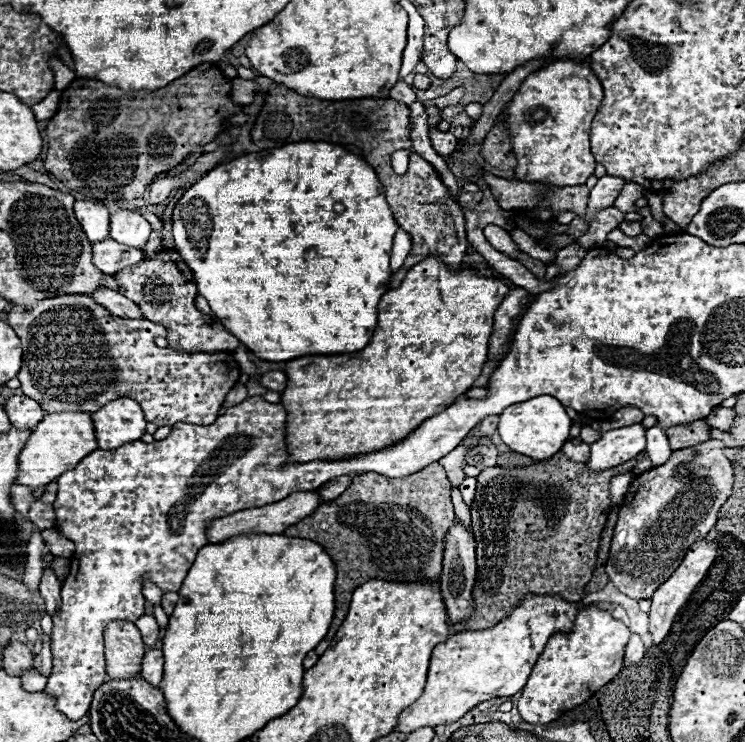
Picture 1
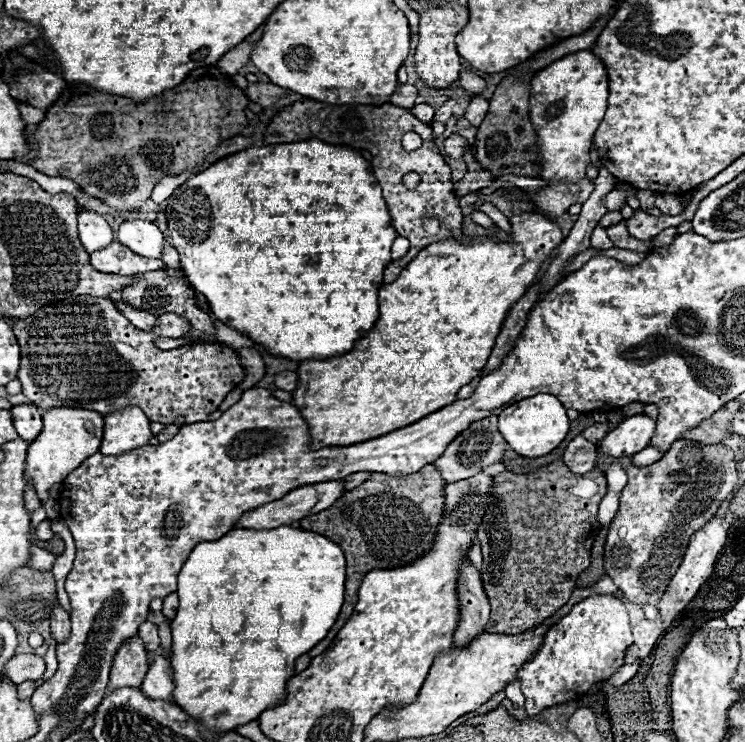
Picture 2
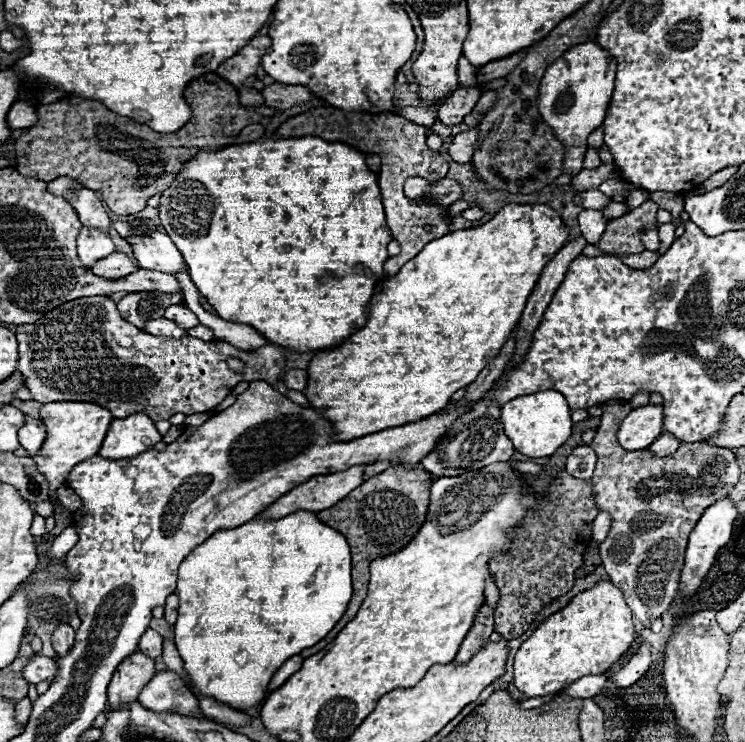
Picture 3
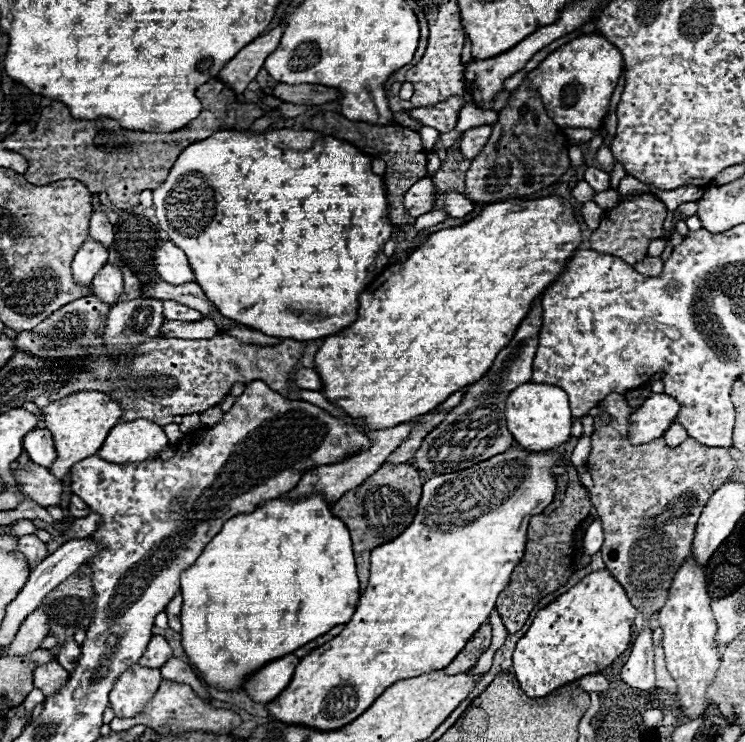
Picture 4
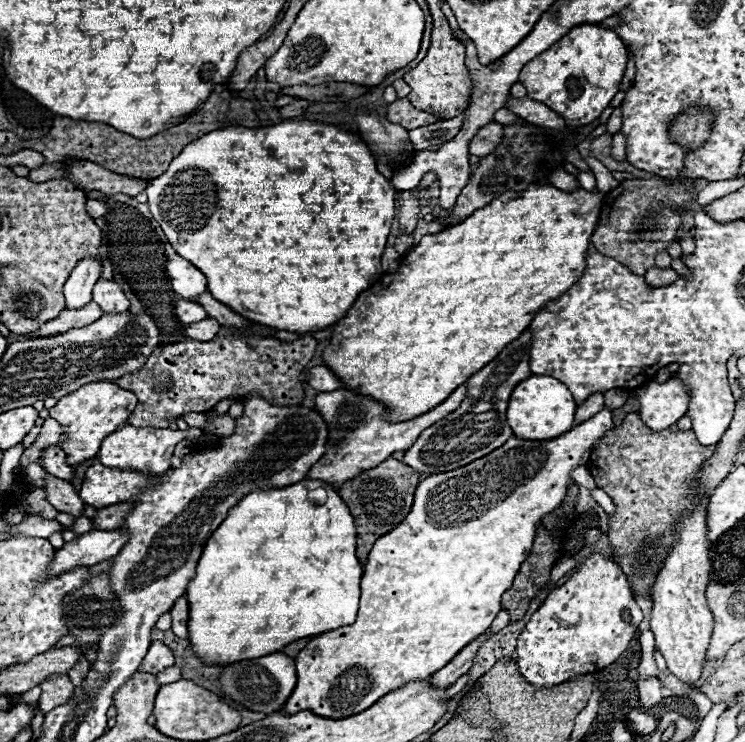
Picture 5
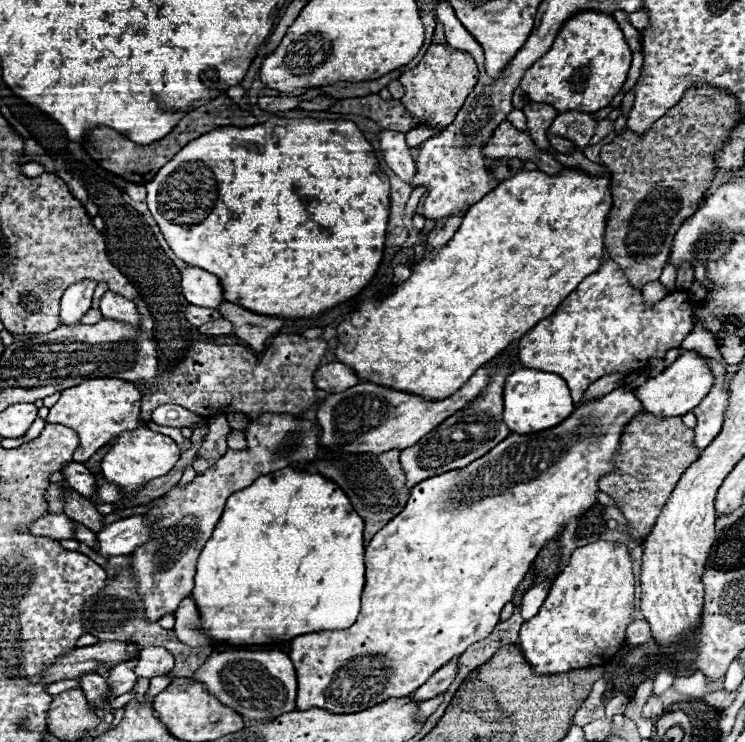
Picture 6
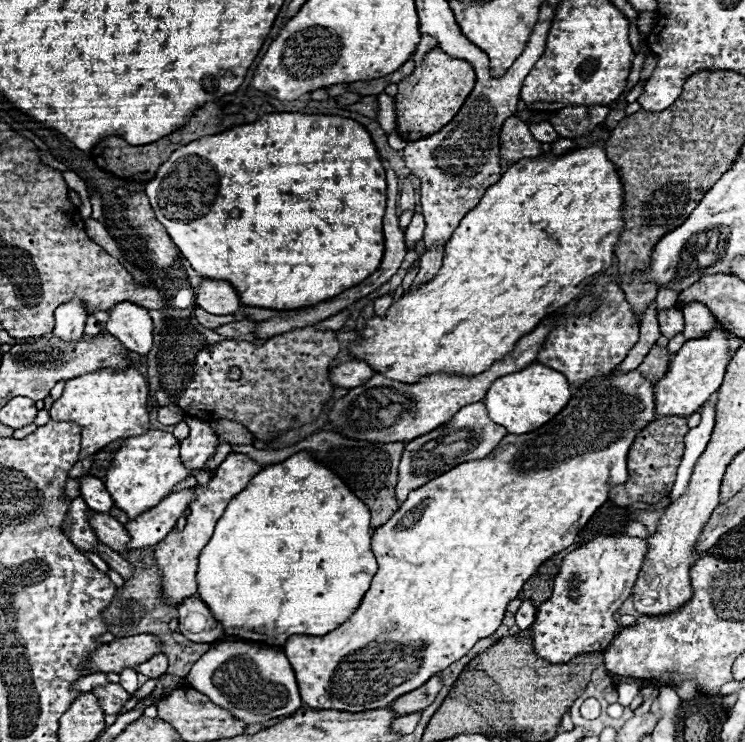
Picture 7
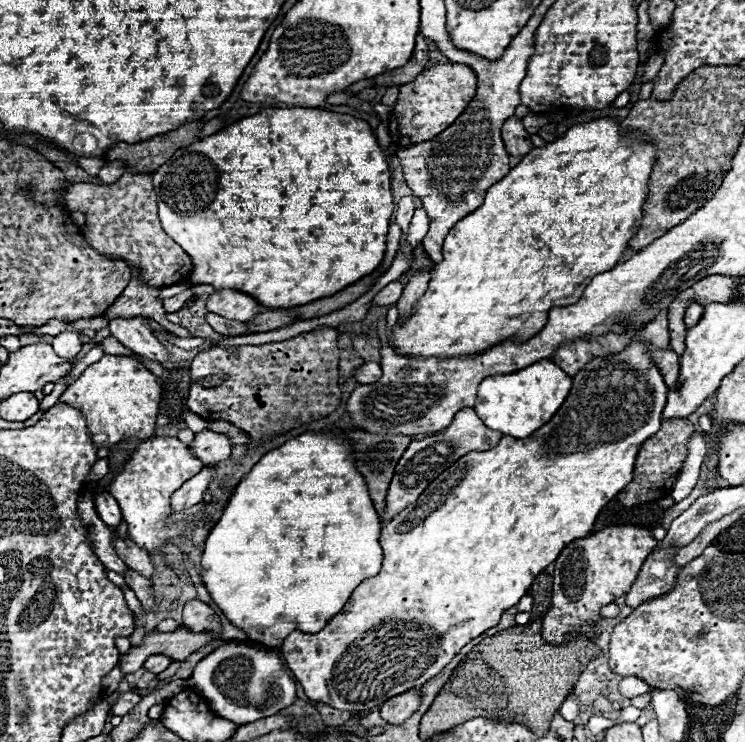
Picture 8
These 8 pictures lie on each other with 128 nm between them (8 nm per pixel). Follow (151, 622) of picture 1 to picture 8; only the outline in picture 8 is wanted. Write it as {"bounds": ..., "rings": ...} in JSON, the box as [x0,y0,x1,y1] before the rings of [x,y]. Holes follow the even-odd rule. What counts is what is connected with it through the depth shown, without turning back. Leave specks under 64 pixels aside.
{"bounds":[144,654,172,674],"rings":[[[154,654],[154,656],[150,656],[150,658],[146,660],[144,668],[146,668],[148,672],[152,672],[152,674],[160,674],[160,672],[164,672],[164,670],[166,670],[170,664],[172,664],[172,660],[170,660],[168,656]]]}

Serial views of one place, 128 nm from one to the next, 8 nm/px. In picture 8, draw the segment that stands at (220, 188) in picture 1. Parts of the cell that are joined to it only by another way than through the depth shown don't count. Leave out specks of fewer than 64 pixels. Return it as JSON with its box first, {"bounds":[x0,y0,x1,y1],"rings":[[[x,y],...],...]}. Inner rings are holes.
{"bounds":[152,108,394,308],"rings":[[[266,108],[256,116],[244,118],[212,136],[206,136],[204,140],[180,148],[166,164],[162,164],[154,172],[152,178],[154,178],[154,192],[158,196],[158,214],[162,228],[192,258],[194,264],[192,282],[244,292],[254,300],[258,300],[262,306],[292,308],[344,290],[346,286],[374,272],[378,264],[384,260],[388,220],[394,210],[390,194],[390,166],[370,126],[364,120],[358,120],[350,114],[326,112],[320,108]]]}

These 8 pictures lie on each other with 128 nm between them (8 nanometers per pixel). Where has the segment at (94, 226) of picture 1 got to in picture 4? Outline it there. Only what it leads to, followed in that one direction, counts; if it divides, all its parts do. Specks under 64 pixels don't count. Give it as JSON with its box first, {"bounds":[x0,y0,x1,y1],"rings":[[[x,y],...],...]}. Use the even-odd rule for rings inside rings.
{"bounds":[72,238,108,284],"rings":[[[86,238],[82,248],[76,252],[72,262],[74,280],[78,284],[88,284],[100,272],[100,268],[108,260],[108,250],[94,238]]]}

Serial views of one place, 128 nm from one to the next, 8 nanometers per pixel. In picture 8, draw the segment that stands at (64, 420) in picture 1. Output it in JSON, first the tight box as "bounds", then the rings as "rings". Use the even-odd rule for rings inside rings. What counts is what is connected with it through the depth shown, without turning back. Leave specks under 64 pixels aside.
{"bounds":[58,356,160,448],"rings":[[[102,356],[100,362],[90,364],[80,378],[76,378],[60,396],[58,402],[78,408],[86,416],[86,426],[96,448],[106,448],[124,440],[124,436],[150,438],[154,434],[160,384],[136,358],[128,356]]]}

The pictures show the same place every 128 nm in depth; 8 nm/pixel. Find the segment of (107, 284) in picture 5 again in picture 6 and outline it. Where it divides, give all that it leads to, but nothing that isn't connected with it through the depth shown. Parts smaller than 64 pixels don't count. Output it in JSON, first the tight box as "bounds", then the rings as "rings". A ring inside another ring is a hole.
{"bounds":[100,292,140,324],"rings":[[[106,292],[100,298],[100,312],[104,318],[110,318],[110,320],[122,320],[126,324],[140,324],[140,314],[136,310],[136,304],[126,300],[124,296],[118,296],[116,292]]]}

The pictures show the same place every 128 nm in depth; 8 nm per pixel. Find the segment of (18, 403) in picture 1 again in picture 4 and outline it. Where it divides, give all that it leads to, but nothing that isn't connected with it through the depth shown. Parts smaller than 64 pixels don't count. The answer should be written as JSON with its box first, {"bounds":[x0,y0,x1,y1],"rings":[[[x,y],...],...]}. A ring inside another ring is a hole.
{"bounds":[24,428,56,468],"rings":[[[34,428],[32,432],[28,432],[24,436],[24,450],[28,452],[32,462],[36,462],[44,468],[50,468],[50,464],[56,458],[54,442],[52,442],[52,436],[46,428]]]}

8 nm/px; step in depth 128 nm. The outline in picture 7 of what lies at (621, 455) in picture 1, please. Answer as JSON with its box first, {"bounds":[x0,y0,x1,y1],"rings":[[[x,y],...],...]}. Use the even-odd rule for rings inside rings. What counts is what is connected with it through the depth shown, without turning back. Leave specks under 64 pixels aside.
{"bounds":[654,322,728,416],"rings":[[[718,322],[716,328],[704,336],[684,342],[680,352],[674,354],[670,360],[670,366],[666,374],[656,380],[658,388],[654,388],[654,402],[656,402],[656,414],[658,416],[690,416],[700,410],[700,406],[720,388],[722,378],[726,374],[728,366],[728,330]]]}

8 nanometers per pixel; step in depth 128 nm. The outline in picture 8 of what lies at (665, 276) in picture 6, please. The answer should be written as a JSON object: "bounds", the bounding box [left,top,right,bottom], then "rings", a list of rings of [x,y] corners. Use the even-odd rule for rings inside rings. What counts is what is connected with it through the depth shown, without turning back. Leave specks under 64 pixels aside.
{"bounds":[642,308,668,348],"rings":[[[662,308],[658,316],[642,332],[654,348],[668,348],[668,308]]]}

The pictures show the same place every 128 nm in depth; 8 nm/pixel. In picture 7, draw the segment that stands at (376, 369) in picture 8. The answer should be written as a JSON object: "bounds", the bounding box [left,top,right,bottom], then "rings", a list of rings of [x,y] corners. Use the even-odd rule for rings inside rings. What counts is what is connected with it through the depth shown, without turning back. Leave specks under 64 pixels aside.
{"bounds":[330,360,374,388],"rings":[[[356,360],[344,362],[334,370],[330,370],[330,382],[336,388],[356,388],[366,380],[370,380],[372,376],[374,372],[370,370],[370,366],[366,362],[356,362]]]}

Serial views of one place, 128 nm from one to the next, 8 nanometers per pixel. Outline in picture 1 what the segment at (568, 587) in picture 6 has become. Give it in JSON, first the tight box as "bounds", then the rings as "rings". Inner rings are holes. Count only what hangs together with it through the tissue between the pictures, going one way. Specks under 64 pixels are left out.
{"bounds":[518,606,630,724],"rings":[[[596,606],[582,610],[576,616],[574,630],[570,634],[554,634],[538,656],[518,700],[520,716],[530,724],[548,724],[586,702],[622,670],[628,638],[630,630],[608,612],[598,610]]]}

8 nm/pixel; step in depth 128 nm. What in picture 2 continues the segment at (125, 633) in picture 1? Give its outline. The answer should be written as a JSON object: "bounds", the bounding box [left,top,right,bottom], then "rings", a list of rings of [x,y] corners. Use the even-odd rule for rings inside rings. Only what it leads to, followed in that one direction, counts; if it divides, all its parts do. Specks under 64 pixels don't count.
{"bounds":[108,636,148,692],"rings":[[[132,636],[114,654],[108,690],[112,692],[116,688],[140,688],[146,672],[148,672],[146,648],[142,644],[142,638]]]}

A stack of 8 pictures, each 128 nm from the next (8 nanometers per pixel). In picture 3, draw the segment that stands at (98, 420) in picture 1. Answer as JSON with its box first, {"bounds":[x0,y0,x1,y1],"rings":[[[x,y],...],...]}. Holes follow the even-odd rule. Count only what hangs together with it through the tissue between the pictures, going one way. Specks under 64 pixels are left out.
{"bounds":[98,412,162,460],"rings":[[[136,412],[126,418],[112,420],[98,454],[110,460],[132,458],[148,448],[154,448],[160,440],[162,434],[154,428],[154,422],[146,414]]]}

